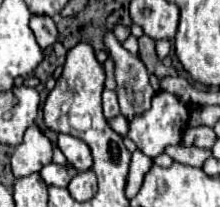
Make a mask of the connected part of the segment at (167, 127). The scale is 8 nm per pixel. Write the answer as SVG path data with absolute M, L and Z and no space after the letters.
M157 92L151 100L151 108L145 110L143 114L137 114L131 122L129 122L129 132L127 136L137 144L137 148L147 154L149 158L157 158L159 154L165 152L167 146L171 144L179 144L183 138L183 132L187 130L189 124L189 106L185 102L181 102L175 94L171 92Z

